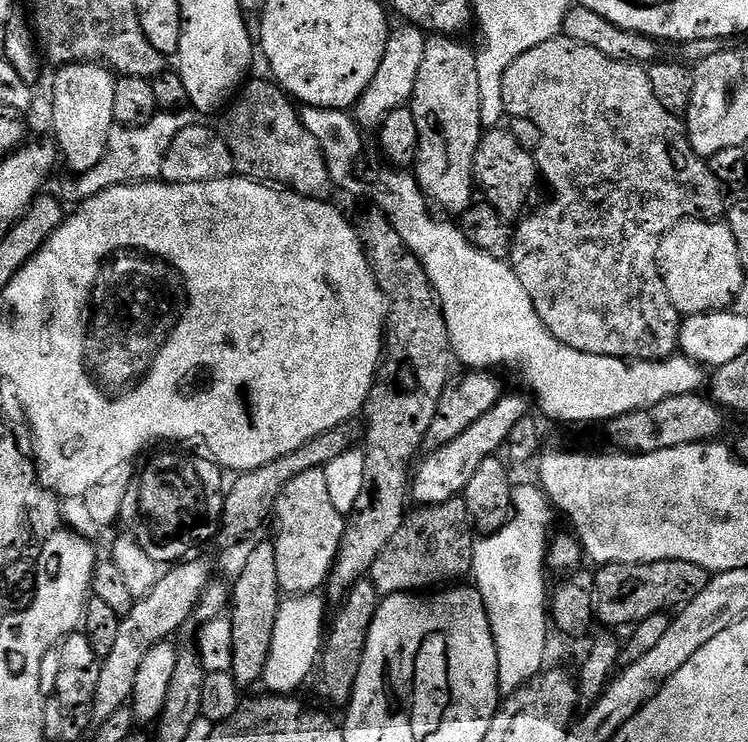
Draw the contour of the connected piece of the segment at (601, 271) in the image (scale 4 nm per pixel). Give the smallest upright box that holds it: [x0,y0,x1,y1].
[502,34,726,358]

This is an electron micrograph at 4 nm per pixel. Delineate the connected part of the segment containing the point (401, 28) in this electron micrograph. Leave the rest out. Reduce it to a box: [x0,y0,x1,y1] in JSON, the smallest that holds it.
[354,22,429,128]

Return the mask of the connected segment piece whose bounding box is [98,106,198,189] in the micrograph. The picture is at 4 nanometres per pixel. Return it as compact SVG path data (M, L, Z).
M187 106L181 110L158 110L146 123L140 125L115 125L110 132L107 150L98 167L99 189L113 188L114 185L141 183L145 180L159 179L165 156L182 129L197 123L197 111Z

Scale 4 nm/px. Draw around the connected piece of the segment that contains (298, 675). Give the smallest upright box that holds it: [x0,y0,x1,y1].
[262,594,326,694]

